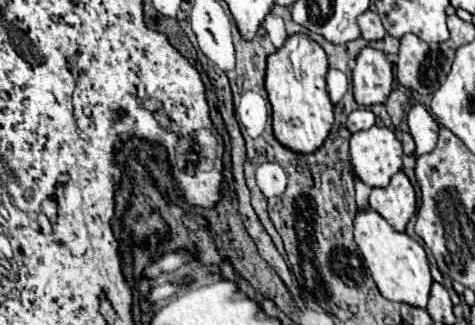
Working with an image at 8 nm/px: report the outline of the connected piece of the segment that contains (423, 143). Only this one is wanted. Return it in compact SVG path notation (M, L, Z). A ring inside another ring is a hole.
M413 105L409 115L407 115L407 123L411 129L411 135L415 139L415 157L429 153L435 149L437 145L437 135L439 135L439 123L431 117L431 113L423 107L423 105Z

